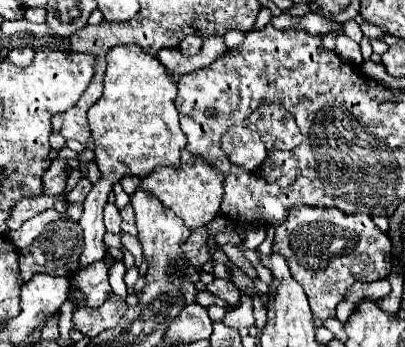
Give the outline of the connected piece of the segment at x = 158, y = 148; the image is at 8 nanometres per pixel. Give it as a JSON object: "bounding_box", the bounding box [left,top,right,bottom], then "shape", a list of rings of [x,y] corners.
{"bounding_box":[79,45,185,267],"shape":[[[117,45],[109,51],[103,97],[87,111],[87,121],[95,143],[95,163],[101,171],[101,177],[87,193],[83,217],[79,219],[85,239],[81,267],[99,261],[105,255],[103,205],[107,203],[111,187],[127,173],[145,177],[159,165],[179,163],[179,145],[181,149],[185,147],[185,135],[179,129],[177,107],[173,103],[175,97],[177,85],[157,57],[145,55],[141,47],[135,45]]]}

